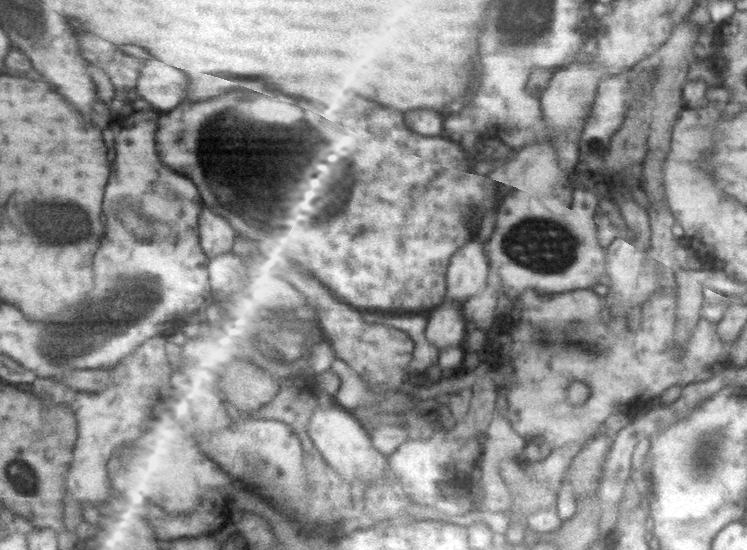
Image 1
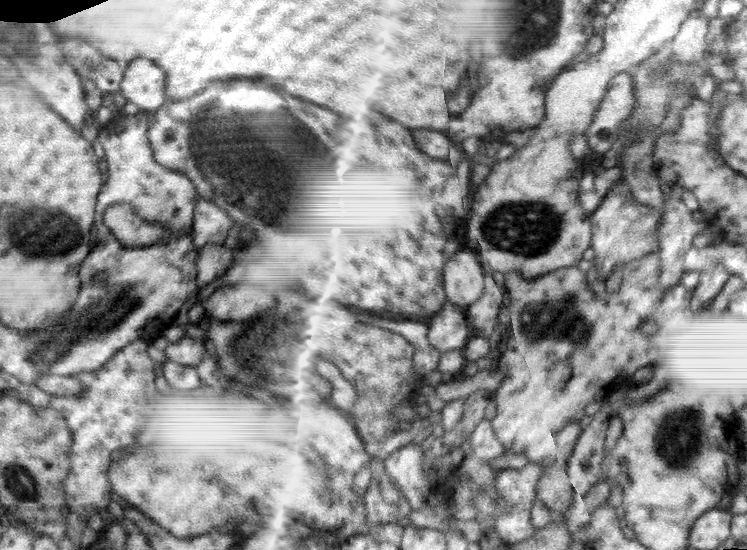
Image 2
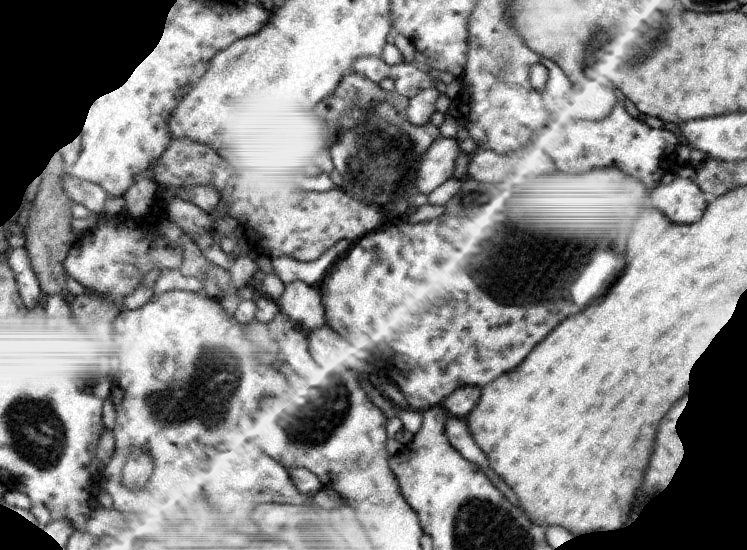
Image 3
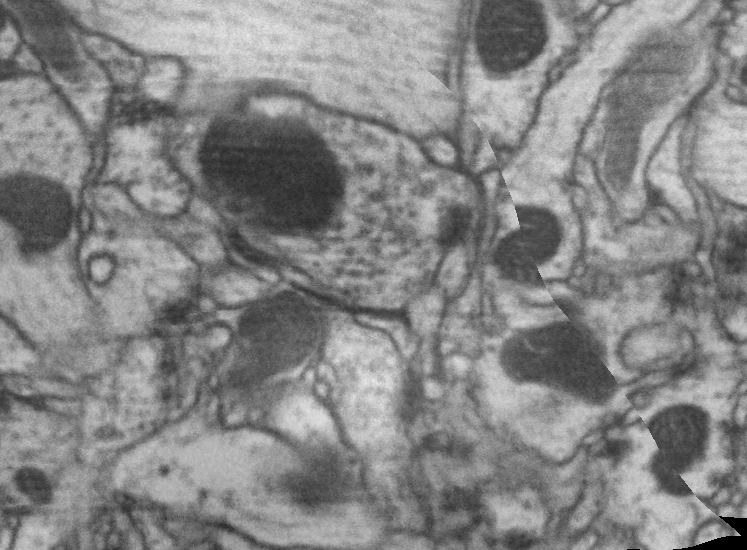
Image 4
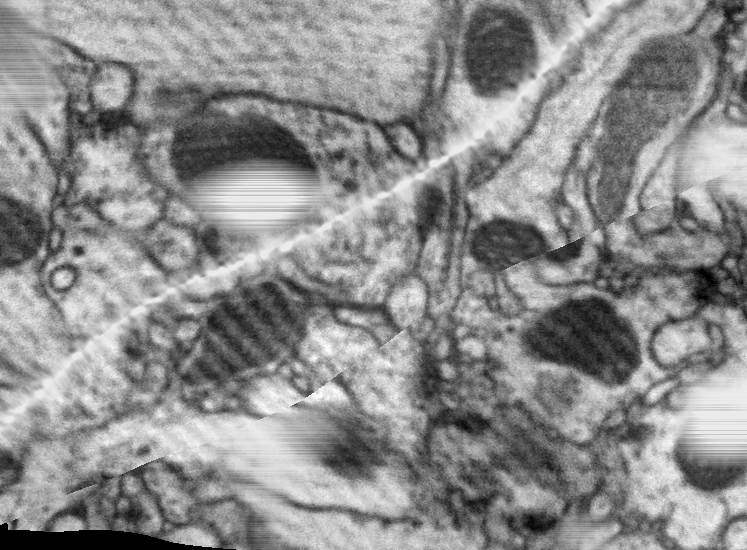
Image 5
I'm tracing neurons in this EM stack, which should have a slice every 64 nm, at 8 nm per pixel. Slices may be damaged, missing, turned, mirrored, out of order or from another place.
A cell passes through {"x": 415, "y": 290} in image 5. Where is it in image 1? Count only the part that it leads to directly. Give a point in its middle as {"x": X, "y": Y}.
{"x": 446, "y": 327}

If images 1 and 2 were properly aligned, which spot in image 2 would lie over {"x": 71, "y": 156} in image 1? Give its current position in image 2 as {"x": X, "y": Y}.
{"x": 63, "y": 167}

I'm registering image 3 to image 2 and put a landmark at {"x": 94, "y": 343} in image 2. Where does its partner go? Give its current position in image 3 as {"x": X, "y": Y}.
{"x": 485, "y": 35}

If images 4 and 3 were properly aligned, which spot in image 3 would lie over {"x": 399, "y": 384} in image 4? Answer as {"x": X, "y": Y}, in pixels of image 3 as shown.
{"x": 266, "y": 241}

